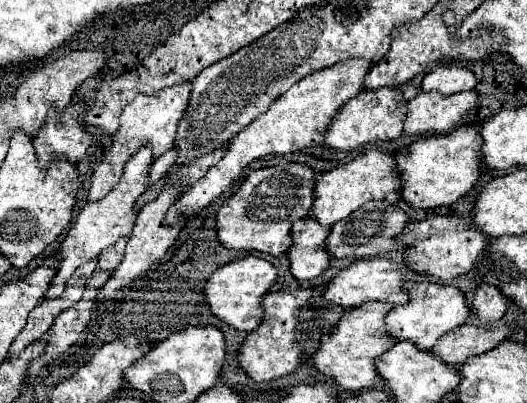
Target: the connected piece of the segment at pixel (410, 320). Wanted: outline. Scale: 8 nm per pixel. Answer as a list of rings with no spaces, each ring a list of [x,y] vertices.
[[[407,282],[405,290],[409,292],[411,300],[403,306],[395,306],[385,318],[387,332],[397,340],[413,340],[421,350],[431,350],[445,332],[465,324],[465,320],[469,318],[467,298],[455,286],[441,286],[431,282]]]

